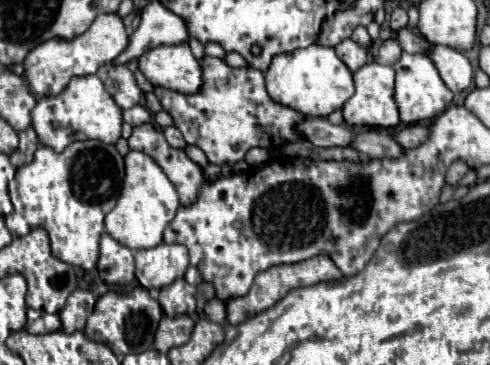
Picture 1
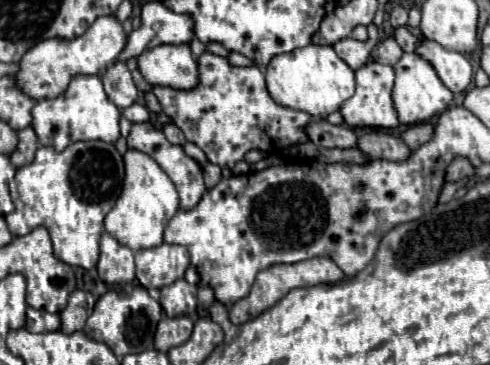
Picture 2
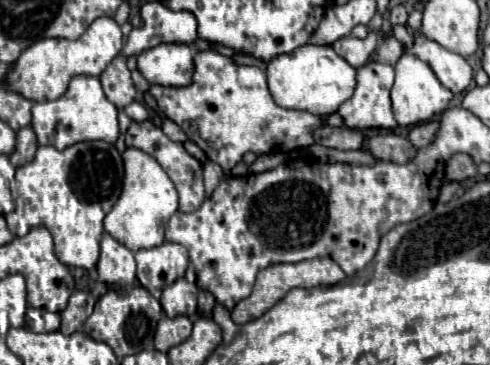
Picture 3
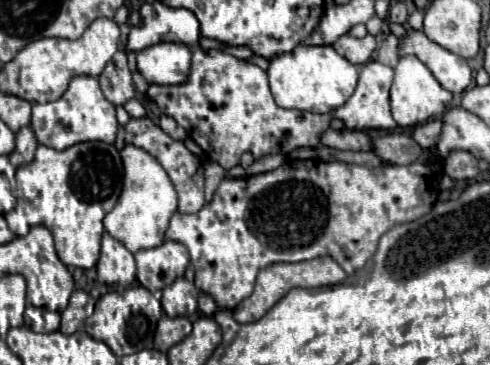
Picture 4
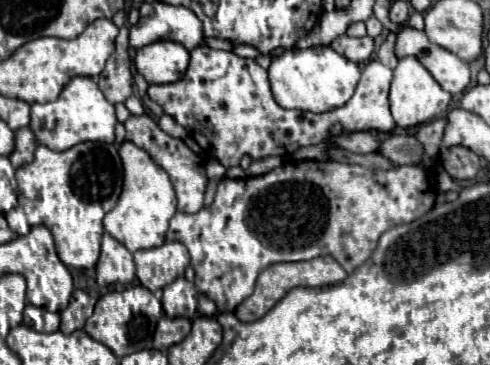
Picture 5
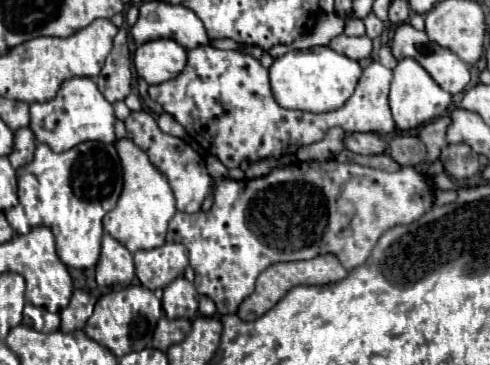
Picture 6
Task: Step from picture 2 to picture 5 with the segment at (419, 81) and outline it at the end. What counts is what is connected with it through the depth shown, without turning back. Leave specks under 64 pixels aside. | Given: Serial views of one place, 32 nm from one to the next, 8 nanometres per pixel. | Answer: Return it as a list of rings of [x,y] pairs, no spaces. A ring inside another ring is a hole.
[[[414,56],[398,60],[398,66],[394,68],[394,80],[390,86],[390,110],[396,120],[396,126],[414,128],[440,116],[446,116],[450,100],[452,100],[450,92],[444,92],[440,84],[436,84],[432,74]]]

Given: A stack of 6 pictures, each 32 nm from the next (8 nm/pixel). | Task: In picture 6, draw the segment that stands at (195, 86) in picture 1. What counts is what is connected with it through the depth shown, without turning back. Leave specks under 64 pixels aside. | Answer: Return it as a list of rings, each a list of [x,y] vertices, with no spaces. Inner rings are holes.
[[[170,38],[144,42],[134,52],[134,68],[148,84],[160,84],[178,76],[186,64],[186,50]]]

